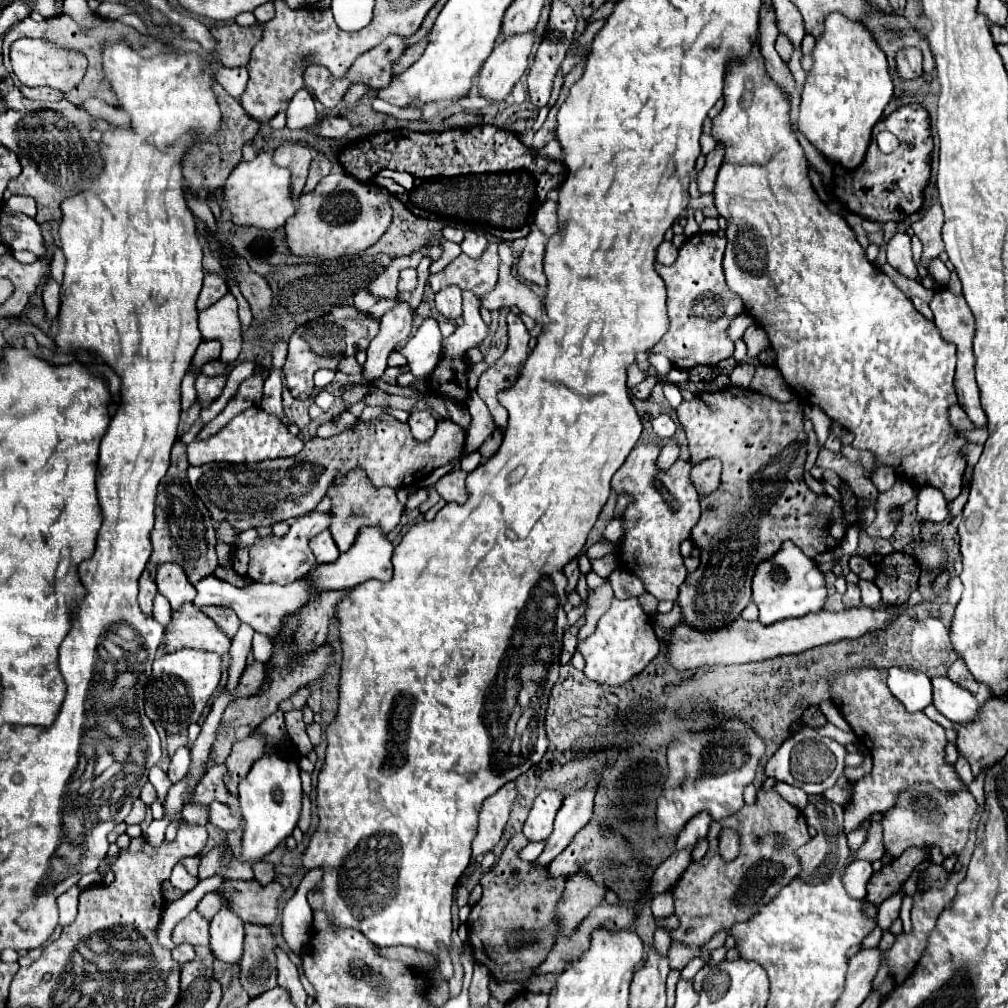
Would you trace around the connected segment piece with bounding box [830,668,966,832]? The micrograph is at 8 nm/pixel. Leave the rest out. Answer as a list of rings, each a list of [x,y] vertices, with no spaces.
[[[858,668],[836,676],[830,688],[832,702],[856,732],[858,742],[868,746],[872,754],[872,772],[854,786],[852,804],[844,810],[844,830],[854,830],[860,822],[876,812],[888,812],[898,794],[914,784],[932,784],[934,788],[956,794],[966,790],[952,764],[946,762],[944,728],[932,722],[924,712],[906,712],[886,686],[888,670]]]

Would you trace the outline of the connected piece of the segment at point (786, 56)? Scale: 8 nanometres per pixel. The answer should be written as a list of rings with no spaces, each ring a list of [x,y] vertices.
[[[779,34],[775,47],[782,60],[784,60],[786,63],[789,63],[791,54],[793,53],[793,47],[790,40],[786,38],[786,36]]]

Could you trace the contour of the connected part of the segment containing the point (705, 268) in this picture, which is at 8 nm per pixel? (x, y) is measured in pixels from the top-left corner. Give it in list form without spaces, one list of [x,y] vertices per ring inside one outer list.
[[[698,232],[684,242],[672,266],[656,264],[656,272],[664,280],[668,292],[670,328],[648,354],[664,354],[680,370],[716,366],[734,354],[734,342],[726,338],[726,330],[730,322],[744,312],[744,306],[738,294],[730,292],[726,286],[722,272],[724,248],[726,236]]]

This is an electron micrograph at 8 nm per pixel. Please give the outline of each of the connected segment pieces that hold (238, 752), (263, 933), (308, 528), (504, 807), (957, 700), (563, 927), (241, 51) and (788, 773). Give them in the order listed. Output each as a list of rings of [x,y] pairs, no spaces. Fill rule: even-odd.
[[[254,730],[250,736],[246,736],[244,740],[232,746],[230,756],[226,758],[226,766],[228,766],[226,786],[232,796],[238,796],[240,778],[244,778],[250,772],[252,764],[264,754],[264,746],[266,746],[264,734],[258,730]]]
[[[246,924],[248,934],[248,970],[240,972],[240,982],[250,994],[250,998],[260,996],[262,992],[268,992],[270,988],[276,988],[276,938],[266,926]]]
[[[310,512],[306,516],[300,516],[292,526],[286,538],[276,538],[276,536],[268,536],[258,540],[256,544],[252,544],[250,550],[250,564],[248,564],[248,576],[254,582],[266,584],[266,582],[278,582],[278,584],[288,584],[294,580],[304,578],[314,566],[316,566],[316,558],[308,548],[308,540],[322,532],[324,528],[330,526],[330,514],[328,512]]]
[[[512,782],[502,786],[494,796],[486,798],[478,816],[478,834],[472,842],[472,858],[484,856],[498,844],[504,824],[508,822],[514,798],[516,798],[516,790]]]
[[[948,676],[932,678],[934,686],[934,706],[944,714],[948,720],[956,724],[968,724],[976,720],[980,704],[976,698],[956,682],[950,682]]]
[[[588,872],[572,874],[566,882],[562,900],[558,902],[560,928],[558,934],[570,934],[596,906],[606,898],[608,886],[596,882]]]
[[[236,22],[218,24],[210,32],[218,40],[216,56],[222,60],[222,66],[236,68],[250,62],[250,52],[256,42],[262,38],[264,24],[256,22],[254,26],[238,26]]]
[[[802,728],[794,736],[790,736],[776,754],[766,764],[766,774],[778,778],[780,782],[786,782],[790,786],[796,786],[804,790],[806,794],[822,794],[824,790],[832,788],[836,780],[844,774],[844,760],[846,760],[846,748],[838,744],[832,738],[820,738],[820,734],[812,728]],[[832,758],[834,758],[834,770],[832,770]]]

